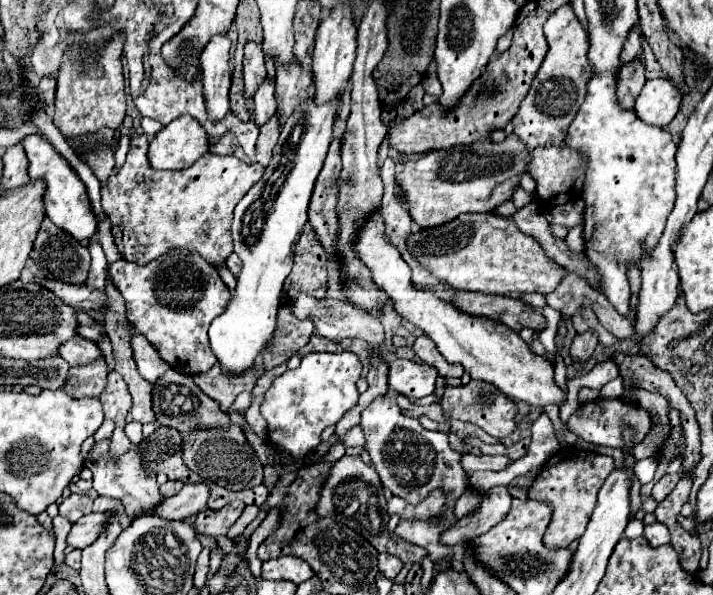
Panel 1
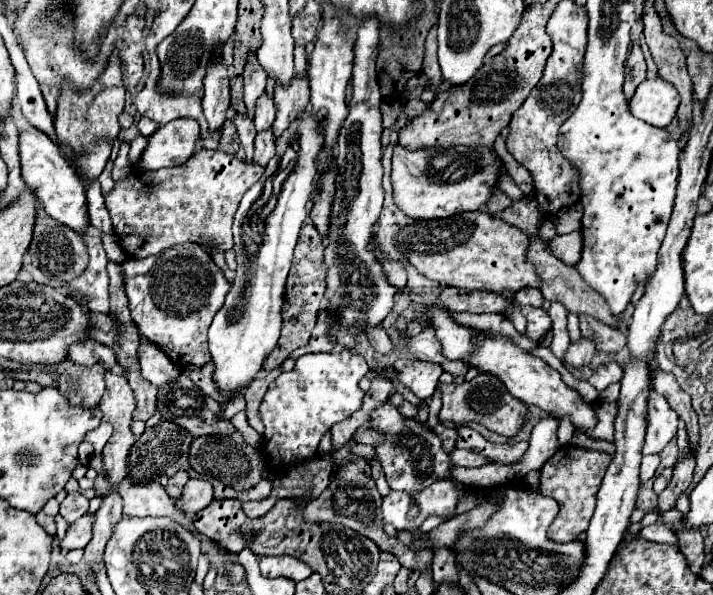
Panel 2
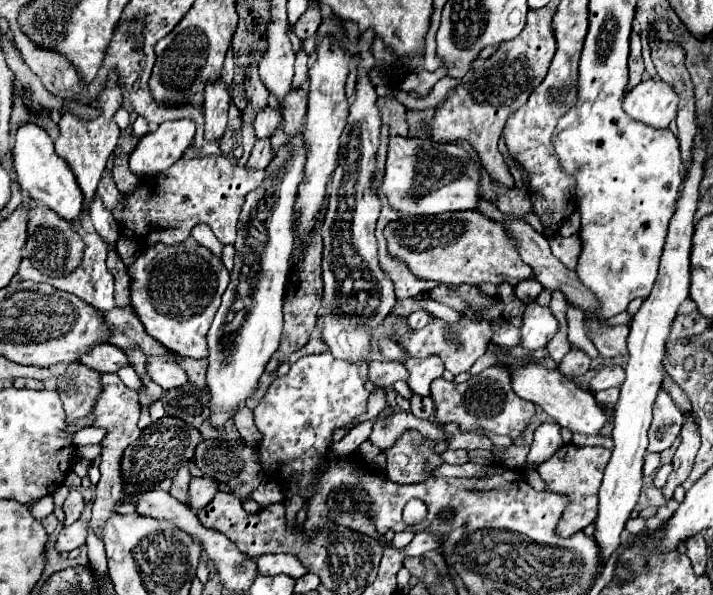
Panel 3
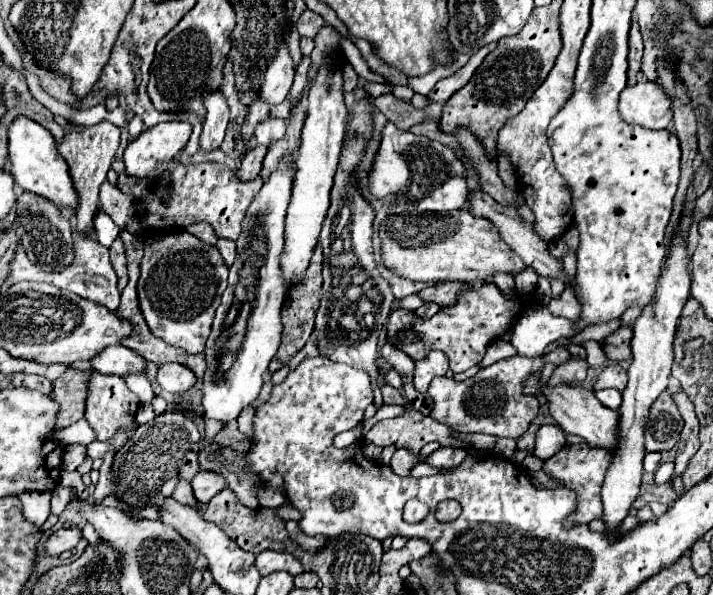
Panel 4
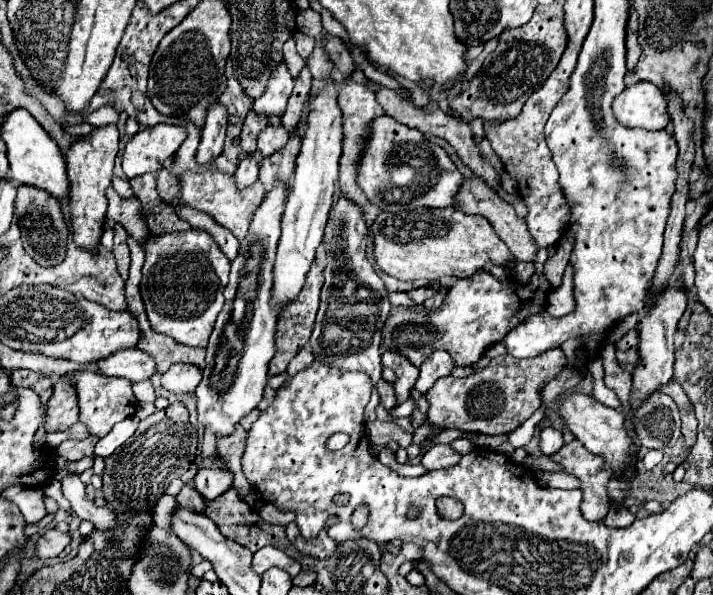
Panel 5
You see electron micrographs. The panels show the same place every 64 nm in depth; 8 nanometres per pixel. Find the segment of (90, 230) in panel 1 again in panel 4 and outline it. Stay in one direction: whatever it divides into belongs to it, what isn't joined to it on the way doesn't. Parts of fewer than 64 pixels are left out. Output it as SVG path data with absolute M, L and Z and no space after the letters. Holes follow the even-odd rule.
M18 118L8 132L10 138L10 160L12 160L12 176L18 184L18 188L32 192L36 196L42 196L56 204L60 210L70 208L76 210L78 206L78 194L74 188L74 182L68 172L68 164L56 150L56 142L48 130L44 130L38 122L32 122L30 118Z

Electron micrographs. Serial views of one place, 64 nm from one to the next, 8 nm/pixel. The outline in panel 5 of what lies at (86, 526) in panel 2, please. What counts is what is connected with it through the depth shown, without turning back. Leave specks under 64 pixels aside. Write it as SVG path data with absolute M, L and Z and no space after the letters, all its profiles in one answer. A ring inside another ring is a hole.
M48 530L40 542L38 542L38 548L36 548L36 554L40 558L54 558L58 556L68 544L72 542L72 534L70 532L60 532L60 530Z

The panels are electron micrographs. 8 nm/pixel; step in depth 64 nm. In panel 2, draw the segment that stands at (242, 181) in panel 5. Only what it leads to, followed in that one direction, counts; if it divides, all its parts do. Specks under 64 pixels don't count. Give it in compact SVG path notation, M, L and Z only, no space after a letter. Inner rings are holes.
M264 130L256 136L256 144L254 144L254 162L260 166L266 166L268 160L274 156L274 142L276 136L272 130Z

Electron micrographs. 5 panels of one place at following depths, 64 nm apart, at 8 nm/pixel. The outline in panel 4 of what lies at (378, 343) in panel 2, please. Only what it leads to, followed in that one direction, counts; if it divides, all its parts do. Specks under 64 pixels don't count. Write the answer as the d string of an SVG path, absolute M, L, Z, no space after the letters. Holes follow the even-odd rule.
M388 342L382 346L380 352L382 352L382 360L388 362L388 364L392 364L394 370L398 370L398 372L406 372L406 374L412 374L412 358L408 358L408 354L404 354L402 350L394 348L394 346L388 344Z

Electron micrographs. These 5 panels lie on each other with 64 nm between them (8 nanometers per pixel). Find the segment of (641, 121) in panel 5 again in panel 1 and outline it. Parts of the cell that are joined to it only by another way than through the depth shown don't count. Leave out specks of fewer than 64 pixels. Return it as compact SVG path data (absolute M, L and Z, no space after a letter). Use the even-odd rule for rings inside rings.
M648 80L636 100L636 116L650 126L668 126L680 110L682 92L668 80Z

